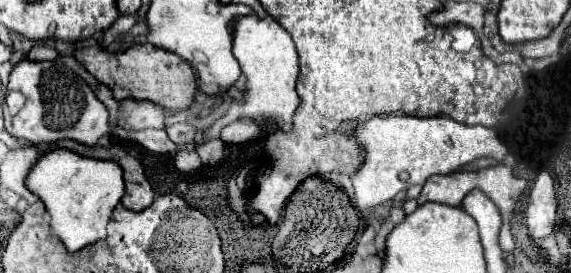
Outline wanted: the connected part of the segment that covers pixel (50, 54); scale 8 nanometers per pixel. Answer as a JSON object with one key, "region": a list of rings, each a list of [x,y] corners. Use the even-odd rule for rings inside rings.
{"region":[[[34,46],[34,48],[28,52],[28,58],[34,60],[34,62],[40,62],[40,60],[56,60],[58,56],[60,56],[58,50],[46,48],[46,46]]]}

